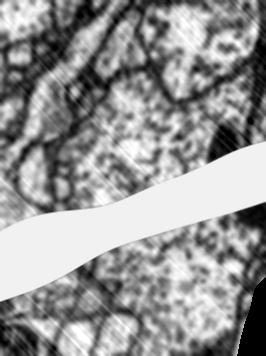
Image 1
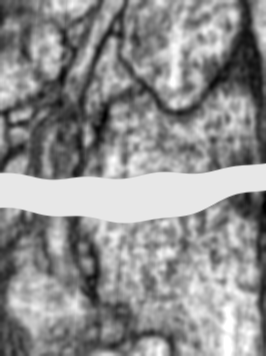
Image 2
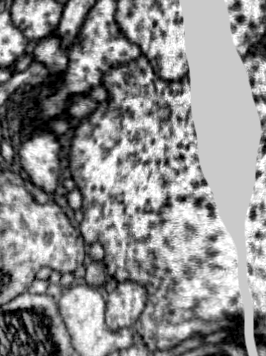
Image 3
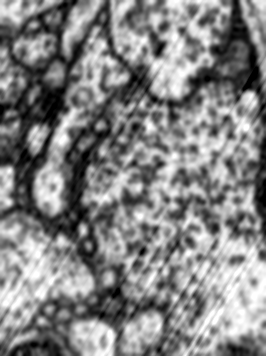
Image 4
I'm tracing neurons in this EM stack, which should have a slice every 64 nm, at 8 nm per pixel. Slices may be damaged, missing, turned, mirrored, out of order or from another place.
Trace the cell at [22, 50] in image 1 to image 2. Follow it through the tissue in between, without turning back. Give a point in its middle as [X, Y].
[24, 113]

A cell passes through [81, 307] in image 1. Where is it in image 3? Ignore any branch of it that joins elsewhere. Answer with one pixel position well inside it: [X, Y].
[95, 275]

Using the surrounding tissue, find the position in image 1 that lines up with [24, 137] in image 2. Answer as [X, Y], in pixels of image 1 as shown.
[19, 85]

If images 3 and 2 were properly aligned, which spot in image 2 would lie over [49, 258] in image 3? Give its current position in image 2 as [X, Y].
[59, 321]

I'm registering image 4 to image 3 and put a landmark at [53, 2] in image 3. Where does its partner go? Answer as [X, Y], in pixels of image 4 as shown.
[51, 33]

